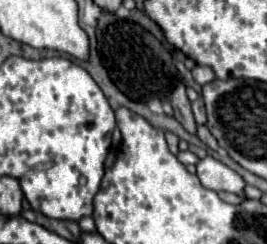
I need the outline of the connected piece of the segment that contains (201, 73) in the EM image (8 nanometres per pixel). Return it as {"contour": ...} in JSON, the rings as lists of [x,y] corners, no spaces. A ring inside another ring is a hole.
{"contour":[[[194,66],[194,70],[192,70],[192,76],[194,76],[194,80],[202,86],[202,84],[208,84],[208,82],[212,82],[216,76],[214,76],[214,72],[212,72],[212,68],[208,68],[208,66]]]}

